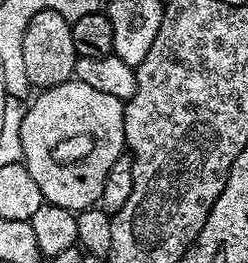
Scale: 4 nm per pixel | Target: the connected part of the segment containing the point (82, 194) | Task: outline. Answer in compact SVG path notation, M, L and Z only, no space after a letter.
M77 79L41 90L28 105L18 131L22 161L40 187L43 200L75 213L89 210L102 197L104 180L113 162L125 152L125 104L110 93L97 92Z

